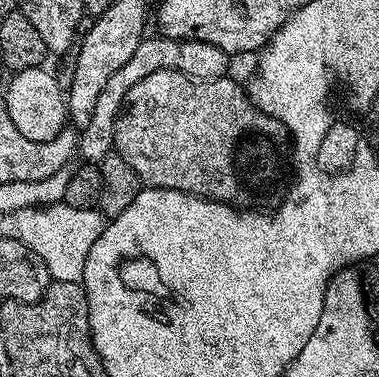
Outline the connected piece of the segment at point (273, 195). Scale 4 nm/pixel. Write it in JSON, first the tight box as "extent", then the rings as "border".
{"extent":[113,70,291,208],"border":[[[160,70],[151,72],[151,76],[143,76],[139,84],[135,84],[125,93],[125,102],[121,105],[116,124],[113,125],[113,145],[115,153],[123,160],[127,160],[127,164],[131,164],[137,177],[149,188],[199,194],[202,198],[213,198],[217,202],[225,202],[228,206],[238,208],[276,208],[281,205],[287,193],[287,159],[291,154],[289,128],[279,120],[275,120],[275,116],[259,109],[249,97],[246,87],[242,83],[240,86],[233,76],[214,78],[211,82],[198,82],[196,78],[188,78],[178,70]]]}

